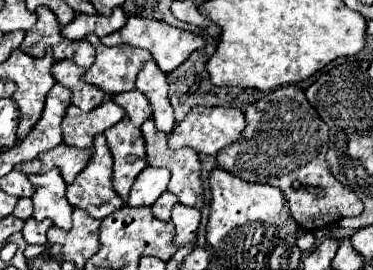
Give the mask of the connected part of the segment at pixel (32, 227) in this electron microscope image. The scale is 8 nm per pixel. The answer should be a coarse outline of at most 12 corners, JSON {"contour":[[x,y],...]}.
{"contour":[[25,220],[27,244],[47,244],[51,220]]}

